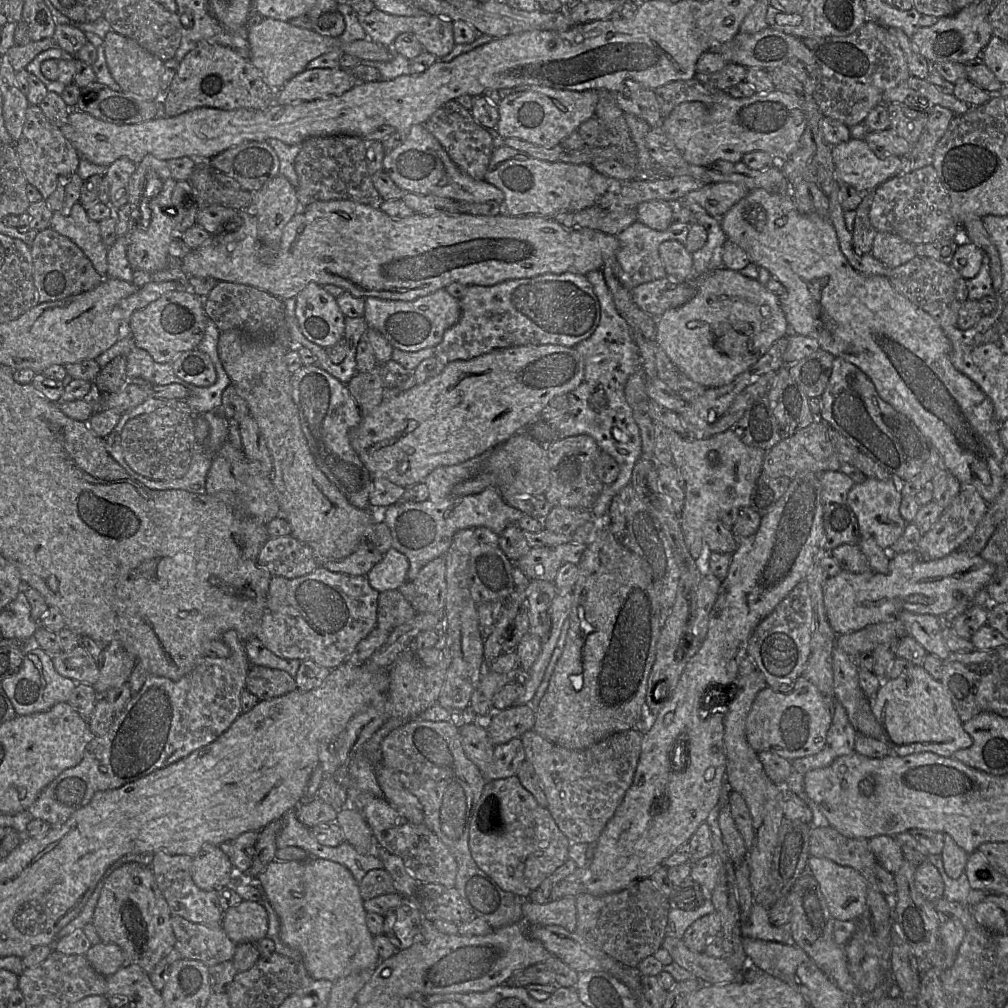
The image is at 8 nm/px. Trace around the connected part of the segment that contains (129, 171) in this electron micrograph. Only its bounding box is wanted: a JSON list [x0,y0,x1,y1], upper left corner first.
[105,158,137,211]

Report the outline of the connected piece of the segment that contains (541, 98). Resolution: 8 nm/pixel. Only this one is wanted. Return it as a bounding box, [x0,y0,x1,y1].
[495,86,600,148]

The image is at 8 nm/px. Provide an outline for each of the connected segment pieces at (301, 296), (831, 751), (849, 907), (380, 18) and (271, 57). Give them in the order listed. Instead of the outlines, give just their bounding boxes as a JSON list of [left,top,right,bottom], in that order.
[[295,283,345,348],[782,701,857,826],[808,856,867,921],[357,9,431,47],[248,13,332,92]]

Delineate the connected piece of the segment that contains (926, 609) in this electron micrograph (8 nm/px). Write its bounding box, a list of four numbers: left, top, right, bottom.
[823,548,996,635]

